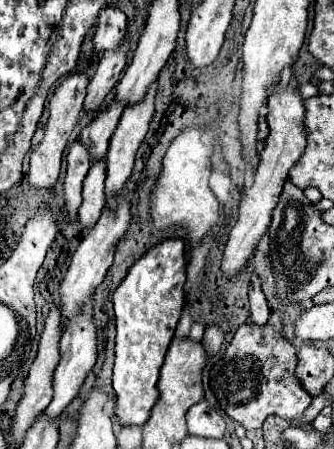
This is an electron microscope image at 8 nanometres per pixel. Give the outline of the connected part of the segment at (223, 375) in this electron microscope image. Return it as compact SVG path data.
M271 311L267 325L241 325L225 355L211 367L211 389L221 409L245 429L259 429L267 415L279 415L291 423L299 421L311 405L311 395L295 377L295 347L285 339L283 315Z

